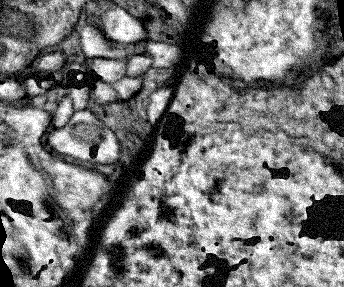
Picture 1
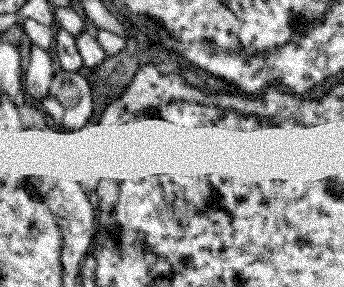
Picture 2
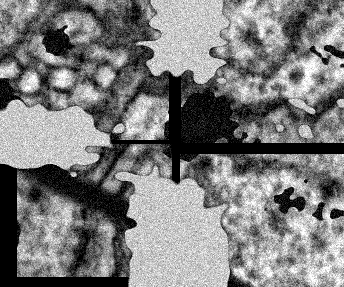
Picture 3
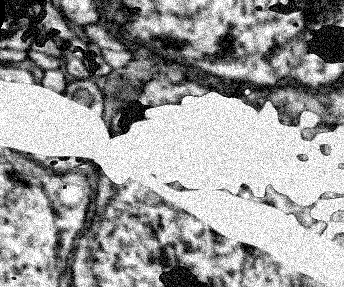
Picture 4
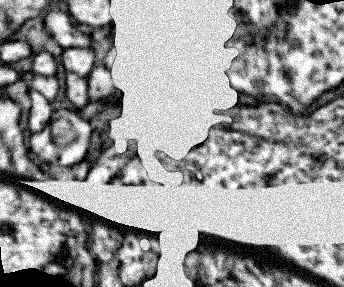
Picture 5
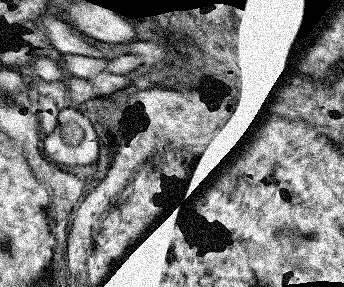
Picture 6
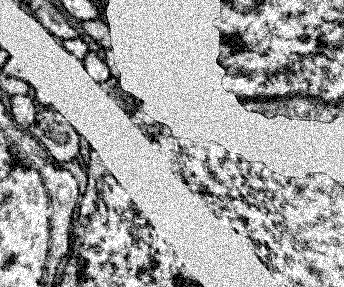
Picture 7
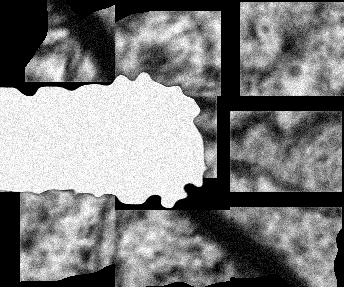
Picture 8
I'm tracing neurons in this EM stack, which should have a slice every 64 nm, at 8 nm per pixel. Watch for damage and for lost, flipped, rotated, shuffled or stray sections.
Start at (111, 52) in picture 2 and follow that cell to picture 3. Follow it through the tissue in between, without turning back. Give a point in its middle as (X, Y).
(105, 76)

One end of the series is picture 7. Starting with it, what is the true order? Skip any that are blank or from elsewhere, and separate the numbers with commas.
7, 4, 2, 8, 3, 5, 6, 1

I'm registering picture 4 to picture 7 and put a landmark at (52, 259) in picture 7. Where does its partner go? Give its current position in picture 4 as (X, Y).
(66, 240)

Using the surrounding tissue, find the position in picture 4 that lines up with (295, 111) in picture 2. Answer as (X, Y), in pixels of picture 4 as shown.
(307, 104)

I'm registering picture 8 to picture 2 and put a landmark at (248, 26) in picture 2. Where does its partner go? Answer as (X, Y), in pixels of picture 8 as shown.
(249, 54)

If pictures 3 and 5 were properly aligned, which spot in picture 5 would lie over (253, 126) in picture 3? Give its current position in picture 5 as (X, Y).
(244, 118)

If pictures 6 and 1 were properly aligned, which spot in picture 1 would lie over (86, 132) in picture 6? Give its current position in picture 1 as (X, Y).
(104, 135)

